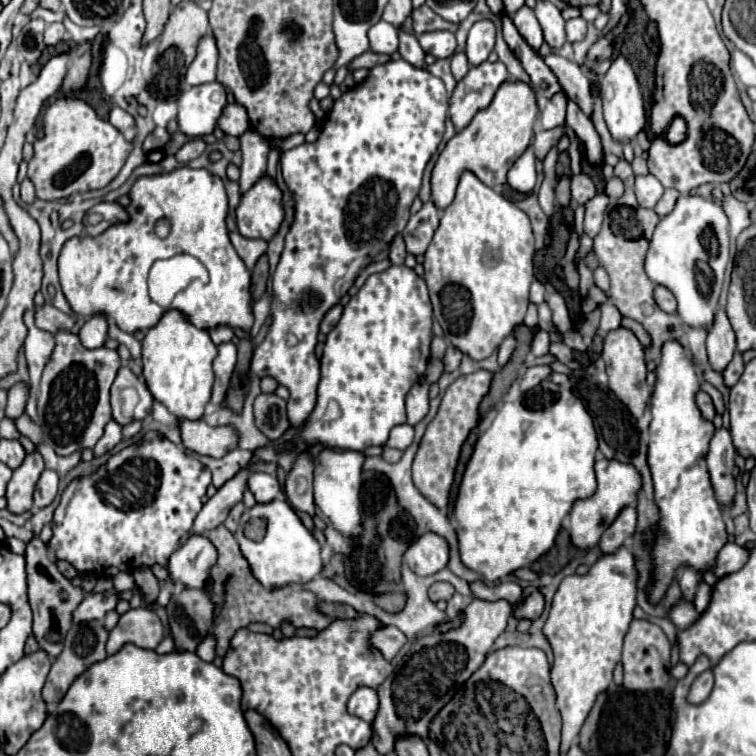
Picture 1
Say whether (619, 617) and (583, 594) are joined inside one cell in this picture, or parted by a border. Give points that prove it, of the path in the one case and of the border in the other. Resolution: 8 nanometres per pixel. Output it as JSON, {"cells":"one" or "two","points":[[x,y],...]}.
{"cells":"one","points":[[608,593]]}

